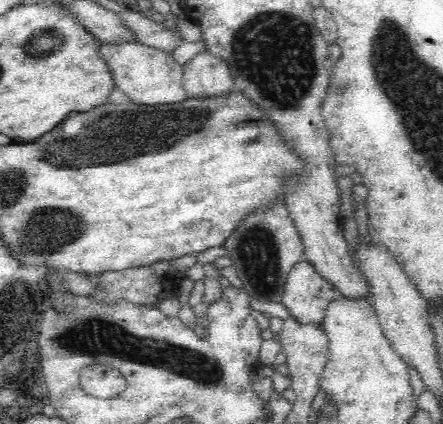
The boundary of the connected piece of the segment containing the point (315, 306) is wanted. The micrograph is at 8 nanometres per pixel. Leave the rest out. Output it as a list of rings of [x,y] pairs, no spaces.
[[[302,254],[285,282],[281,303],[302,323],[320,323],[324,319],[326,302],[334,296],[333,286]]]

